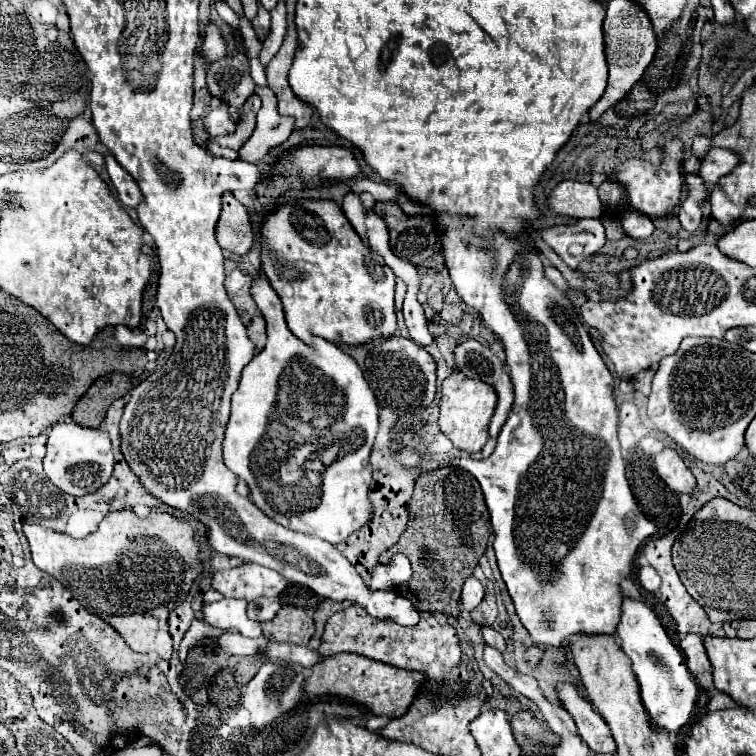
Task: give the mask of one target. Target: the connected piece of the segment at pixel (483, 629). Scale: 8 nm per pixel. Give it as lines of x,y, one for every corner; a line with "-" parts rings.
482,624
482,626
480,626
480,634
482,634
482,638
484,638
486,644
490,644
490,646
494,646
496,650
504,652
504,648
506,648
504,638
502,638
494,628
490,628
488,624

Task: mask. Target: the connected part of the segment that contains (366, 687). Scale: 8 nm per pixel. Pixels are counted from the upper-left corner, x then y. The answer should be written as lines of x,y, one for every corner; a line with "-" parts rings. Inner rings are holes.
334,654
330,658
324,658
312,668
310,678
306,678
304,682
304,690
310,696
322,696
322,694
346,696
368,706
376,716
400,718
406,714
406,708
410,708
412,700
416,700
416,694
420,694
424,680
426,676
422,672
400,670
396,666
376,662
358,654

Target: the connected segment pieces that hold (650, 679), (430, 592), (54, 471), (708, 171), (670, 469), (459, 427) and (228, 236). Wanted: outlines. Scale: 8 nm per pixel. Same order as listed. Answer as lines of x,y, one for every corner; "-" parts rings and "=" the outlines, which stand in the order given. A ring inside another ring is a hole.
624,596
616,636
622,642
622,650
632,658
632,670
638,678
642,704
648,710
650,720
658,728
666,728
668,732
680,730
688,722
696,706
698,686
684,664
682,652
672,644
654,610
646,606
642,600
=
436,468
422,474
412,494
408,528
398,540
398,548
414,562
414,574
398,592
422,612
458,616
462,584
486,552
490,536
492,524
488,508
474,476
456,468
=
74,422
70,424
54,424
48,432
48,442
46,442
46,456
44,456
44,472
46,476
50,478
50,482
54,486
58,486
62,492
66,494
72,494
72,496
86,496
86,494
92,494
96,492
98,488
102,488
112,472
114,472
114,454
112,454
112,442
110,442
110,436
108,432
104,430
98,430
98,428
82,428
=
712,148
710,154
702,160
700,176
706,180
706,184
716,184
718,178
730,174
740,162
740,156
736,152
730,152
728,148
=
664,448
654,456
654,464
656,464
658,476
668,484
670,490
688,494
696,488
694,474
690,472
690,468
684,464
682,456
676,450
=
454,372
442,382
442,400
440,400
440,430
448,434
452,444
458,450
476,454
484,448
488,436
488,420
496,410
496,390
482,380
466,378
460,372
=
230,194
222,196
222,212
216,224
216,240
222,250
244,256
254,244
250,212

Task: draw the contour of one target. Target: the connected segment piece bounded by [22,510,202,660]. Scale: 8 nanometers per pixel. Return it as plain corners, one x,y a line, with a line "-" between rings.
120,510
106,514
96,532
80,540
36,524
24,524
22,530
28,538
32,560
40,570
60,580
80,602
84,602
88,612
108,622
134,652
156,652
162,660
170,660
172,636
168,632
168,614
188,596
192,582
202,574
202,568
198,568
198,562
202,564
200,544
188,522
166,512
150,512
146,518
140,518
134,510

